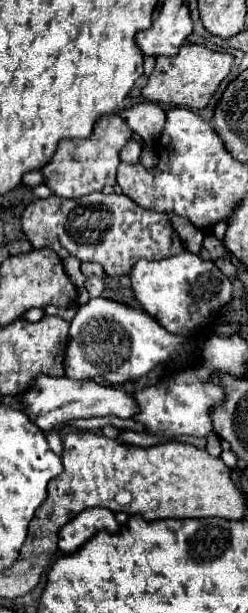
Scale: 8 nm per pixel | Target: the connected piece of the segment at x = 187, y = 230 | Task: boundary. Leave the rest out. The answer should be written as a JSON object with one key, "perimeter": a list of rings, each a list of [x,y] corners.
{"perimeter":[[[165,214],[165,216],[169,218],[171,226],[179,232],[181,240],[185,242],[185,248],[199,254],[201,244],[203,244],[203,234],[195,226],[191,226],[191,222],[187,222],[187,218],[183,218],[183,222],[181,222],[181,218],[177,214]]]}

